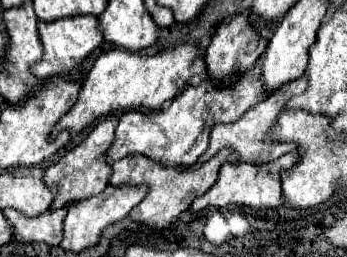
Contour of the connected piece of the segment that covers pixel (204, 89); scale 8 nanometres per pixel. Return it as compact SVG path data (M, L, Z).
M254 65L250 71L246 71L246 75L242 75L232 87L216 89L210 81L202 81L196 87L188 87L180 97L172 99L168 111L136 111L122 115L116 127L114 143L106 151L106 163L112 165L120 157L128 155L144 155L164 167L190 165L208 149L208 137L214 123L232 123L246 109L264 101L266 97L268 95L264 95L260 85L260 65Z

